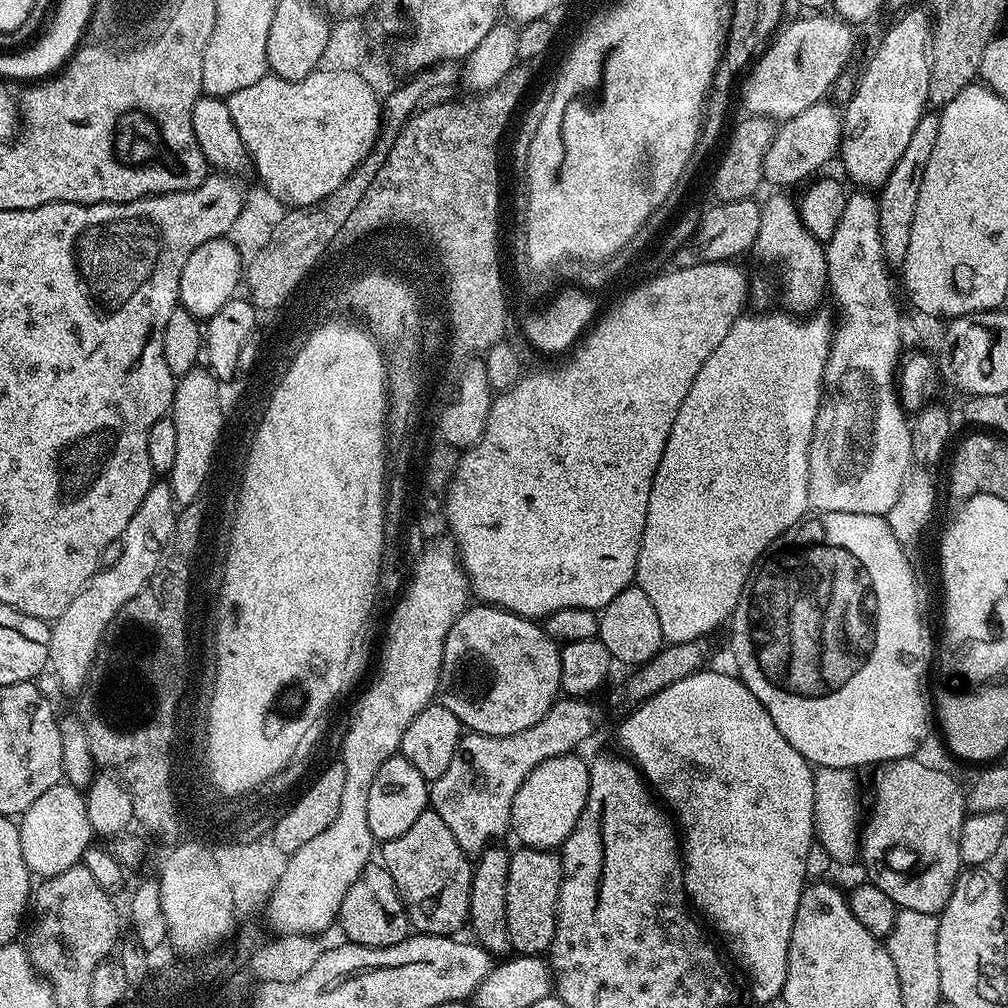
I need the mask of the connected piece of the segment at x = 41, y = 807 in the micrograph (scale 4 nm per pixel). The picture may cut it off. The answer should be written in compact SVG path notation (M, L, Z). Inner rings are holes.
M61 782L50 787L19 819L22 858L31 875L48 879L79 863L94 838L86 818L83 791ZM92 839L92 840L91 840Z

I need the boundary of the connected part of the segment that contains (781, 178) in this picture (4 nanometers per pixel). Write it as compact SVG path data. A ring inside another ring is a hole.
M827 99L820 100L807 110L802 110L802 114L783 121L777 127L774 142L770 144L770 150L764 159L764 178L769 185L796 184L804 179L807 181L819 173L816 172L819 168L824 168L831 160L837 159L844 122L841 109L836 109L835 103L828 103Z

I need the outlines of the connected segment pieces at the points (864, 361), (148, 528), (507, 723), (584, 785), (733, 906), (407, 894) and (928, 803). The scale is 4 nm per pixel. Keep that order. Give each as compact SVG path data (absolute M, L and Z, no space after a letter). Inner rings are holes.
M868 190L849 191L846 210L842 210L842 218L838 221L838 227L835 228L832 237L826 241L824 257L828 263L828 287L827 291L830 296L836 299L836 304L840 307L840 320L835 325L832 334L832 345L830 354L826 362L824 371L824 399L820 402L818 418L814 422L814 434L810 442L808 457L810 458L810 486L808 487L809 505L817 513L821 512L841 512L842 514L866 514L867 516L879 516L884 518L890 508L897 501L899 494L902 492L903 484L909 480L909 475L913 471L914 461L911 448L912 424L909 417L906 418L906 409L901 404L897 393L897 375L901 365L902 343L900 339L902 314L896 310L896 300L892 297L892 284L888 281L889 265L884 262L882 254L882 234L878 234L878 206L876 205L877 197Z
M153 483L146 498L142 498L142 506L134 510L134 518L130 518L126 530L120 535L122 555L119 556L118 562L114 562L114 566L109 568L101 567L94 573L90 582L86 582L86 586L78 590L74 602L70 602L66 610L62 610L58 619L51 621L52 633L48 659L50 668L56 671L57 682L66 691L76 694L85 687L92 660L96 656L106 626L110 626L118 610L126 606L130 598L139 594L150 583L154 573L161 568L162 549L175 531L177 513L178 508L172 498L171 483Z
M483 602L475 606L464 609L444 639L439 703L446 705L469 733L518 734L518 730L537 724L561 695L560 648L535 619Z
M580 754L555 756L546 762L539 764L535 770L518 786L518 794L514 794L514 806L512 807L511 831L516 831L519 843L525 848L547 848L556 850L563 845L564 839L576 829L578 818L586 806L588 797L588 770L590 764L583 760Z
M703 668L692 675L687 675L686 678L679 679L678 682L672 683L665 690L660 690L658 694L652 695L639 707L627 713L621 719L623 721L616 732L616 740L620 743L621 750L619 749L619 751L625 757L630 758L631 763L640 769L640 775L655 789L658 796L658 791L660 791L659 799L674 813L674 820L678 825L679 835L682 837L684 891L691 907L701 917L704 915L724 935L729 950L740 959L745 974L752 979L753 998L761 1000L764 1006L768 1006L773 1000L781 999L784 991L794 914L798 914L800 895L803 894L806 881L809 879L809 877L807 878L808 855L812 852L812 844L814 848L816 822L814 814L814 782L816 778L813 765L809 764L806 758L802 758L802 754L798 754L798 750L794 750L794 746L790 746L790 742L786 742L786 738L782 738L778 726L774 726L774 718L770 718L770 714L766 714L762 702L758 702L758 698L754 698L754 694L750 694L750 690L741 682L739 675L733 674L731 671L728 673L710 669Z
M426 810L406 834L383 841L381 848L384 849L379 849L379 859L390 878L394 878L411 927L420 934L456 936L459 928L468 924L474 864L469 853L458 846L454 834L450 834L450 826L436 812Z
M920 758L894 760L883 765L877 772L880 773L876 776L876 793L872 796L876 803L876 824L868 819L863 821L858 853L859 859L864 859L864 868L868 871L867 879L876 884L878 890L884 891L895 902L897 909L937 915L946 906L962 871L958 838L962 834L966 815L965 789L960 789L959 782L950 773L943 772L940 768L931 768L930 765L923 764ZM899 844L905 844L916 855L916 861L908 873L899 872L898 869L884 864L884 851L887 848L896 848Z

